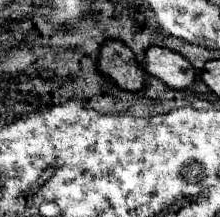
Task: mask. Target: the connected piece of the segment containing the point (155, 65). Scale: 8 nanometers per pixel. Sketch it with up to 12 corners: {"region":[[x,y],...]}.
{"region":[[167,47],[147,51],[147,73],[171,89],[195,81],[193,65]]}

